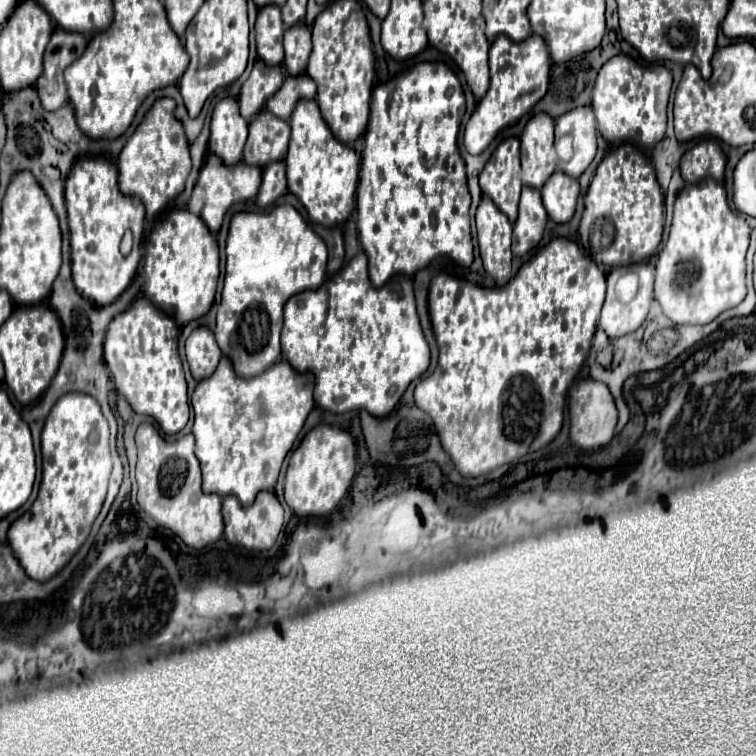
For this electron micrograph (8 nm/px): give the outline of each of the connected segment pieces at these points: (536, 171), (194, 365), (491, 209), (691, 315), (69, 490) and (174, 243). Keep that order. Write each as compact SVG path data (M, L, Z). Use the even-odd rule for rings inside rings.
M546 113L534 115L528 121L528 125L520 137L520 163L522 163L522 183L524 185L542 189L546 179L556 171L556 151L554 151L552 143L554 143L554 119Z
M198 327L186 341L186 359L190 365L190 373L196 381L212 375L220 361L222 353L214 339L214 333L208 327Z
M482 197L478 205L476 229L484 269L496 281L498 287L504 287L512 277L512 225L508 217L488 197Z
M702 179L700 183L686 185L674 203L674 219L670 227L670 237L662 251L658 253L658 263L656 263L656 287L654 295L656 301L660 303L664 315L674 321L674 323L688 323L688 325L706 325L712 319L716 319L722 311L732 309L742 303L746 297L746 251L748 251L748 239L750 239L750 227L748 223L738 217L726 199L726 191L720 183L714 179ZM684 263L692 263L696 267L696 277L690 281L690 275L684 275L680 281L678 271Z
M84 393L64 395L56 401L42 429L44 475L32 507L8 529L8 545L30 579L48 581L82 547L106 499L112 457L108 421L96 399Z
M178 209L172 211L148 237L146 241L146 253L144 253L144 293L148 295L148 299L160 307L160 311L164 311L166 315L172 315L172 319L176 321L178 327L184 327L186 323L204 317L212 303L214 303L214 295L216 295L216 283L218 283L218 243L214 239L214 235L208 231L208 227L204 227L204 221L198 215L192 215L188 209Z

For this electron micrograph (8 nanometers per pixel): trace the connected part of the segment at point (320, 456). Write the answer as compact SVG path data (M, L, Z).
M318 425L298 445L288 461L286 471L286 489L284 497L290 509L300 515L328 515L346 495L352 479L356 473L356 445L350 433L330 427Z

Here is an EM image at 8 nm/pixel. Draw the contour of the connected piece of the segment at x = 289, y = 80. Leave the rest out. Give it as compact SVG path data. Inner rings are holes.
M306 73L298 77L286 77L280 91L276 91L272 99L268 99L266 109L272 111L276 117L288 121L300 99L314 99L314 97L316 97L316 83L312 83L312 79Z

